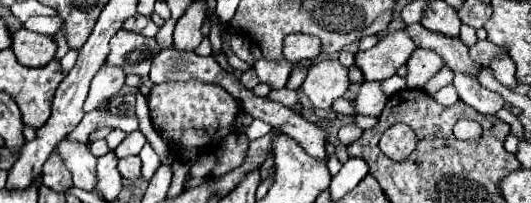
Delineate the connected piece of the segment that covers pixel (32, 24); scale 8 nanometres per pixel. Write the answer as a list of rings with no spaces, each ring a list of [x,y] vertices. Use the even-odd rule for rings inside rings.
[[[35,16],[25,21],[27,29],[37,31],[37,33],[47,33],[49,37],[53,37],[61,29],[61,25],[63,25],[63,21],[59,19],[59,16]]]

